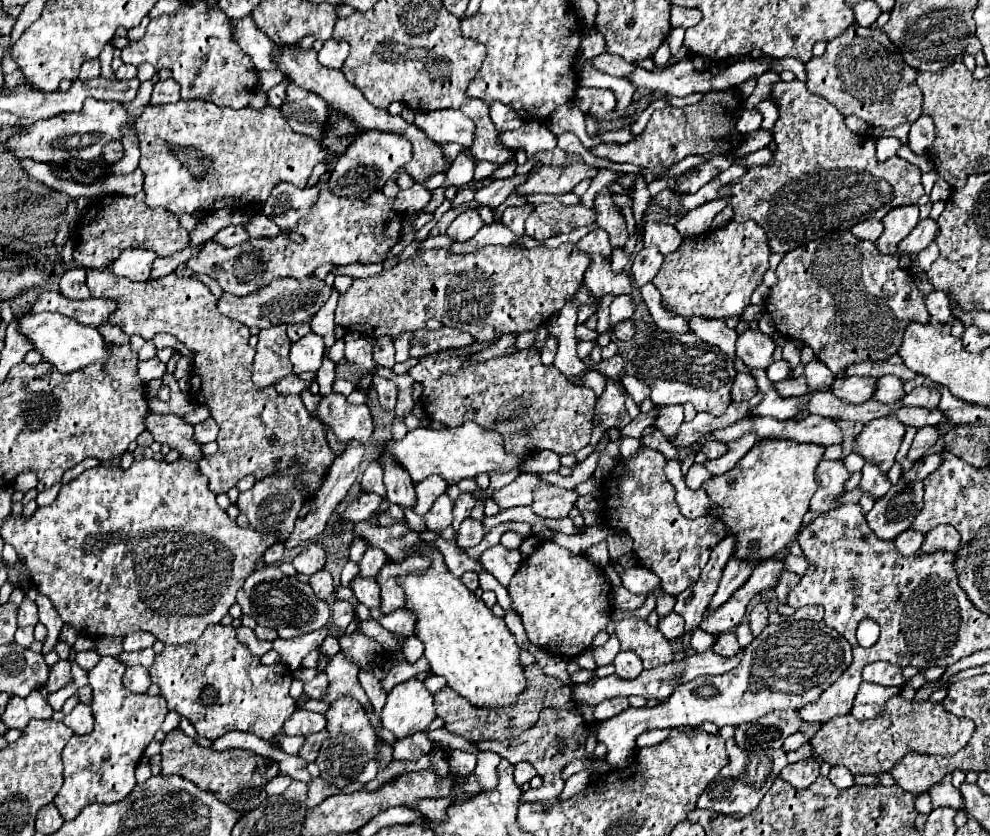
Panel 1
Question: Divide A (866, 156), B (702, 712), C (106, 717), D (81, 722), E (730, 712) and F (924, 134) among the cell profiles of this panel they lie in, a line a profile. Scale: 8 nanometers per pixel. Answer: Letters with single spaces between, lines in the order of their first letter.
A
B E
C
D
F

